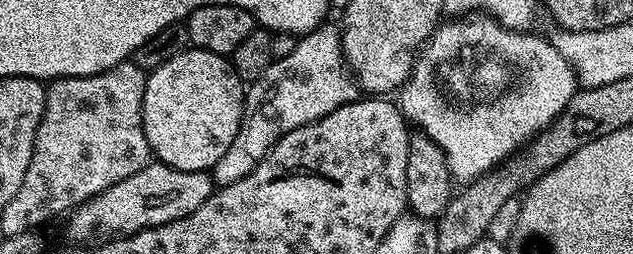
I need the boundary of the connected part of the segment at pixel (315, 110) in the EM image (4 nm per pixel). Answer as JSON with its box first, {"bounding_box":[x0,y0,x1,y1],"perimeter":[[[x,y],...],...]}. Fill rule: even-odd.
{"bounding_box":[213,23,359,187],"perimeter":[[[330,23],[317,26],[296,40],[289,55],[277,57],[257,80],[250,82],[243,103],[243,118],[239,134],[229,143],[229,151],[217,159],[213,181],[222,187],[245,179],[265,159],[265,155],[289,131],[319,121],[337,111],[337,107],[358,101],[359,82],[355,80],[343,58],[343,34]]]}

